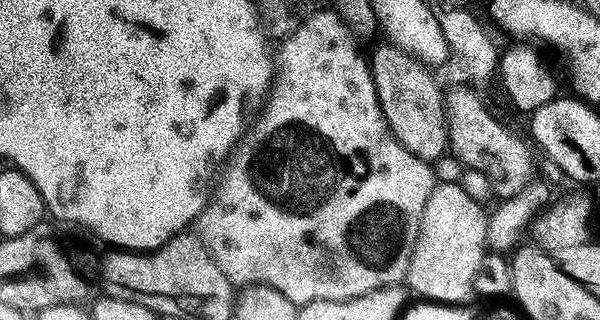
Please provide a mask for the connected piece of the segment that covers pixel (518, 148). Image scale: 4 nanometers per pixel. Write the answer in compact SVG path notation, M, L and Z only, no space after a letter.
M469 84L454 85L444 93L446 102L446 140L449 152L458 160L459 166L471 169L477 175L486 171L481 180L490 184L498 199L517 195L532 180L530 174L531 146L521 141L502 121L490 114L490 109L477 97Z

